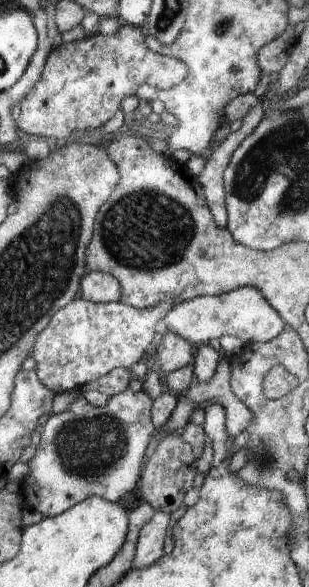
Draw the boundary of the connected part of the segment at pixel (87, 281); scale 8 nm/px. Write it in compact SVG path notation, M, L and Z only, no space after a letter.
M86 271L80 282L79 295L92 303L117 303L122 295L119 281L103 271Z

